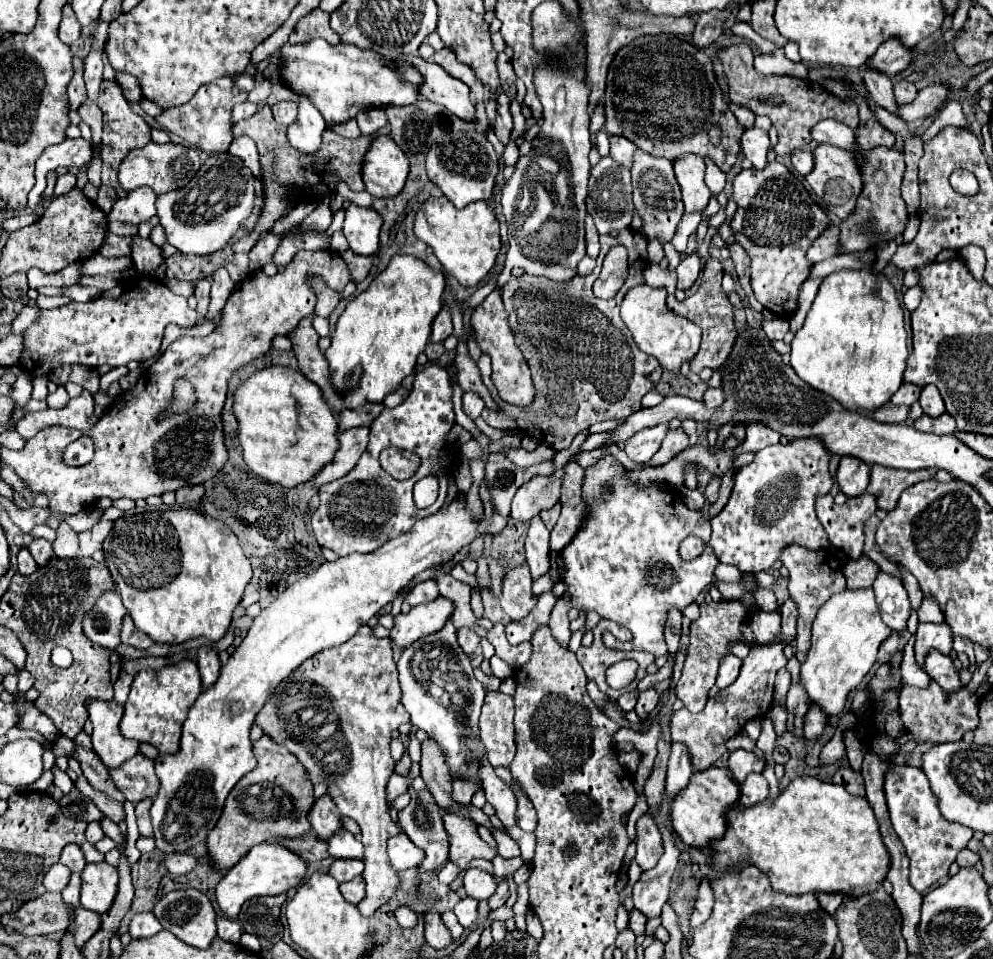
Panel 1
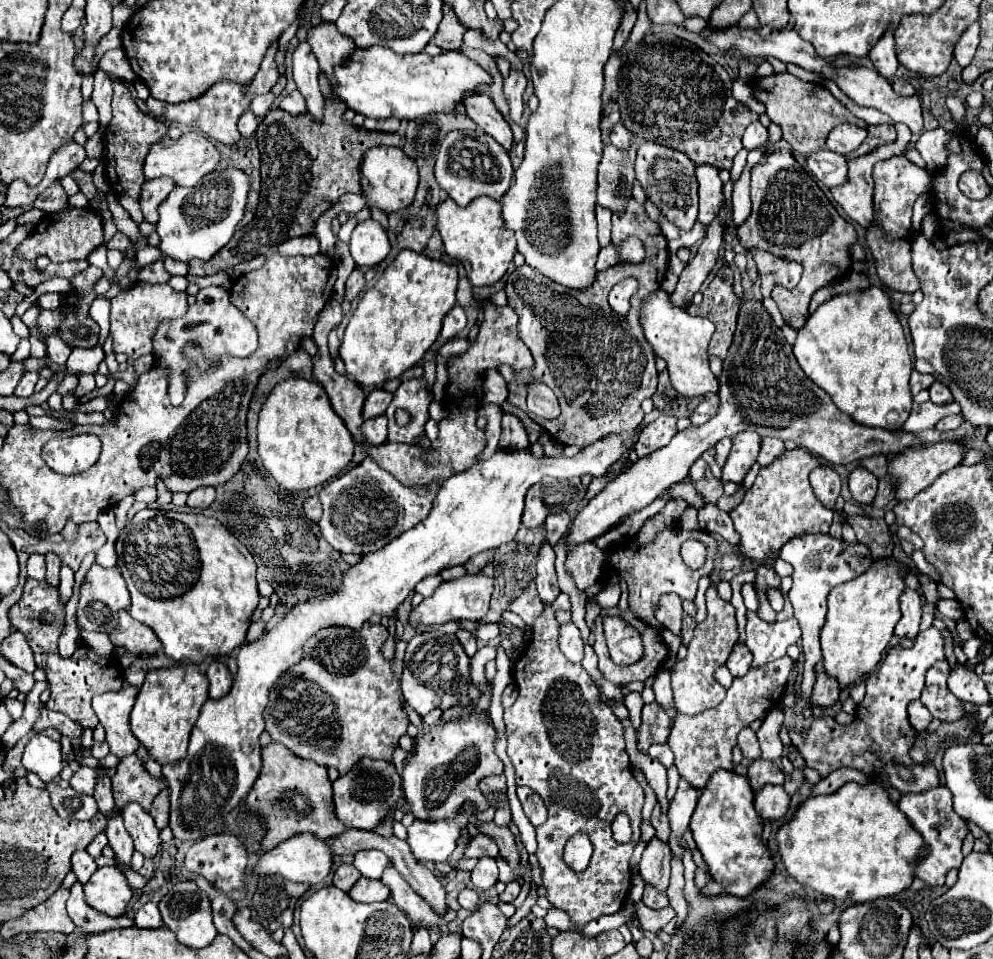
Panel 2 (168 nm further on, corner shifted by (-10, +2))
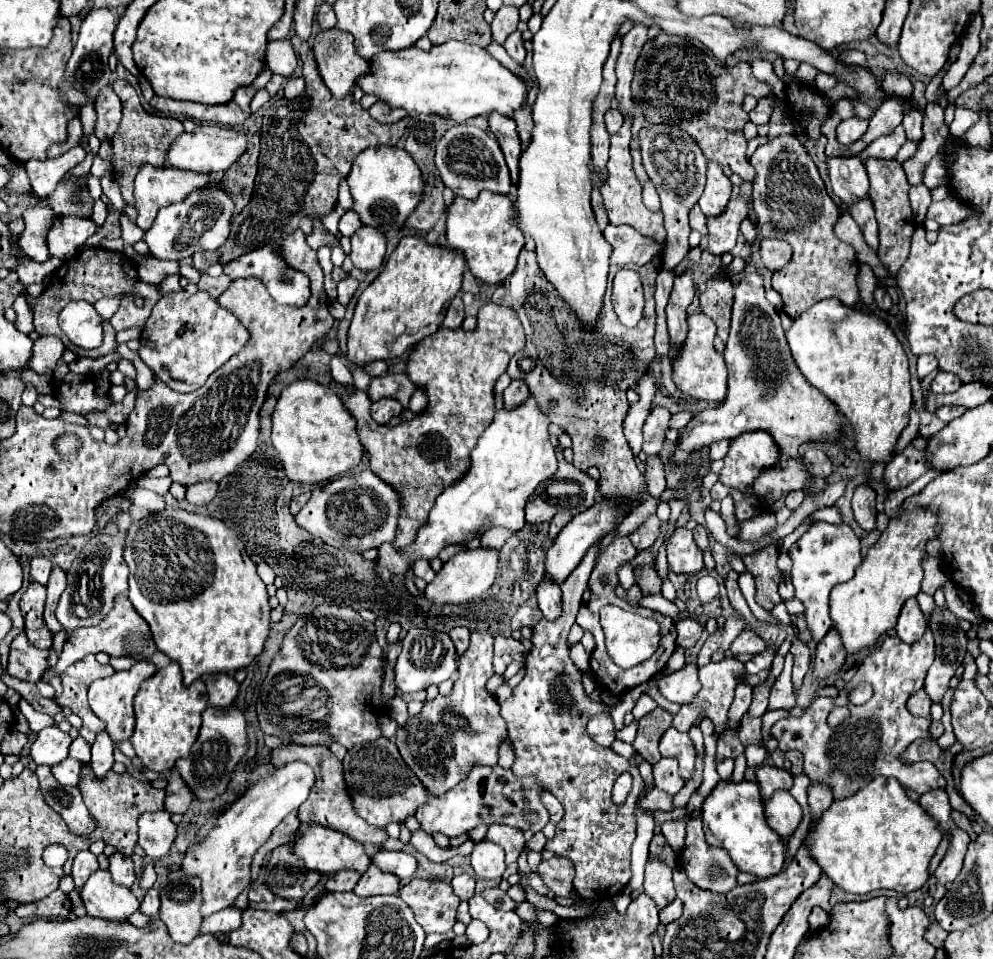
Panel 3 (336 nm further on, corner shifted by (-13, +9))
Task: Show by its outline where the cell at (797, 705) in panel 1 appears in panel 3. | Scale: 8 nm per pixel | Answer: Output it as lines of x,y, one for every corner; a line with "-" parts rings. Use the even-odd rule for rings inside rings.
814,522
810,530
790,548
792,558
792,584
796,588
796,598
806,606
806,622
812,636
820,642
832,626
828,612
828,596
836,584
848,582
854,576
854,570
860,566
860,540
848,524
830,524

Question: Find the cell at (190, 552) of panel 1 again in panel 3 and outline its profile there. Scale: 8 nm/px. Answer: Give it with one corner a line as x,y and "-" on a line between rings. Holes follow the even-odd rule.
166,506
158,514
150,514
130,526
124,544
124,562
130,568
128,598
136,612
148,622
156,648
180,664
184,686
204,674
212,674
204,678
210,704
216,708
230,706
240,690
230,674
246,668
264,650
272,610
266,586
256,574
256,564
250,560
236,532
216,518

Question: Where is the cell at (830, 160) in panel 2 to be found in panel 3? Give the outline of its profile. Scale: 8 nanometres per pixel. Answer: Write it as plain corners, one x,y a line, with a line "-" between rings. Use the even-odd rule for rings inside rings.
858,156
828,158
828,172
832,190
846,208
868,198
868,174

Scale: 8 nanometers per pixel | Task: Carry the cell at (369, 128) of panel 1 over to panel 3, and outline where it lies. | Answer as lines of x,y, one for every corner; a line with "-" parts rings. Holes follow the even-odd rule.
378,100
378,102
370,108
370,114
372,114
376,120
380,120
380,122
392,124
392,122
402,120
402,118
406,116
406,110
404,110
404,108
390,108
386,102
380,102
380,100

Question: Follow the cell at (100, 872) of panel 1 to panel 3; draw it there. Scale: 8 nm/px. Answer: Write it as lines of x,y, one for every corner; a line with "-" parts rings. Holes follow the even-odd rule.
98,870
80,890
88,916
126,922
140,906
136,896
126,886
114,884
108,870

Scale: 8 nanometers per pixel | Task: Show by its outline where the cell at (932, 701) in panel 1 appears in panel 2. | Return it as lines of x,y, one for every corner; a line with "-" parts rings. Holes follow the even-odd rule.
939,661
935,663
927,673
927,683
921,693
921,703
929,709
929,713
943,721
943,723
955,723
967,715
963,709
963,703
947,689
947,675
949,675
949,663

